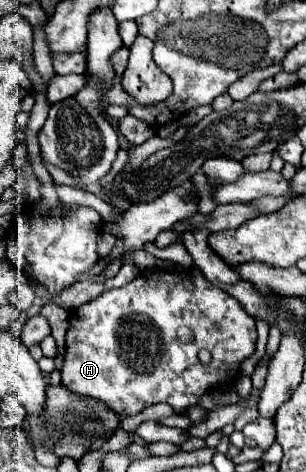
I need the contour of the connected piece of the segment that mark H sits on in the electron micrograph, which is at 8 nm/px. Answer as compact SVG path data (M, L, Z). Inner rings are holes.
M152 270L152 272L142 272L136 276L136 280L132 280L130 284L122 286L122 288L114 288L114 290L106 290L102 292L98 298L82 304L80 308L76 308L72 314L70 314L70 328L68 328L68 334L66 334L66 356L64 356L64 366L62 366L62 384L72 390L72 392L78 392L78 394L86 394L86 396L92 396L92 398L98 398L102 402L106 402L114 412L122 414L122 416L136 416L138 412L142 412L144 408L152 406L152 404L160 404L160 402L166 402L174 408L176 414L182 414L186 412L188 408L196 406L198 400L202 396L206 396L208 392L216 392L216 390L226 390L226 388L232 388L236 384L236 376L240 376L240 364L250 358L254 354L254 348L256 348L256 322L244 312L244 308L240 306L240 302L236 298L232 298L230 294L226 294L224 290L212 286L208 280L202 278L202 274L198 270L192 272L192 276L178 276L178 274L172 274L172 272L164 272L164 270ZM180 326L188 326L192 332L194 332L194 338L192 338L192 356L190 360L186 360L184 368L182 370L174 370L172 368L172 348L176 342L176 330ZM198 350L212 350L212 362L208 366L202 366L202 362L198 360L196 352Z

